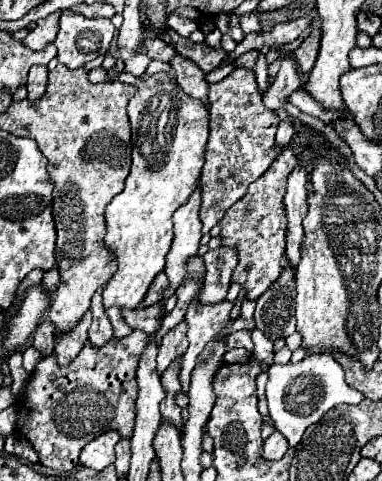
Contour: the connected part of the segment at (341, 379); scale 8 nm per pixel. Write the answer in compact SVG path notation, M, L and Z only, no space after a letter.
M314 354L304 358L298 364L272 364L268 370L270 378L268 378L268 410L270 410L270 418L276 426L278 432L282 432L292 446L296 446L304 434L304 430L318 422L330 408L334 408L339 404L360 404L366 396L358 390L354 390L352 386L348 386L345 381L345 372L338 362L330 356L330 354Z

